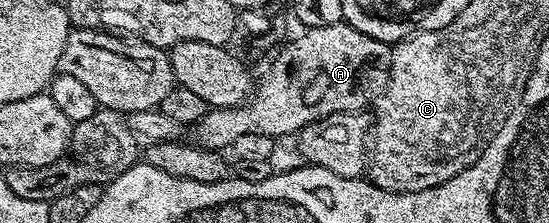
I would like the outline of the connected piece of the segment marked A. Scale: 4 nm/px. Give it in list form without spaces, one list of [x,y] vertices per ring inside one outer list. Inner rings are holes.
[[[345,21],[324,27],[309,27],[302,33],[304,35],[297,36],[295,40],[292,38],[286,45],[278,48],[279,56],[268,65],[263,80],[260,83],[258,80],[246,103],[239,107],[210,108],[205,117],[201,117],[201,121],[193,125],[193,139],[198,146],[207,147],[210,151],[231,149],[234,148],[237,137],[245,137],[245,133],[261,133],[270,139],[280,139],[283,135],[295,135],[305,125],[316,123],[318,119],[330,115],[346,111],[362,112],[363,106],[372,102],[373,96],[384,82],[387,68],[391,65],[391,47],[388,44],[353,29]]]

